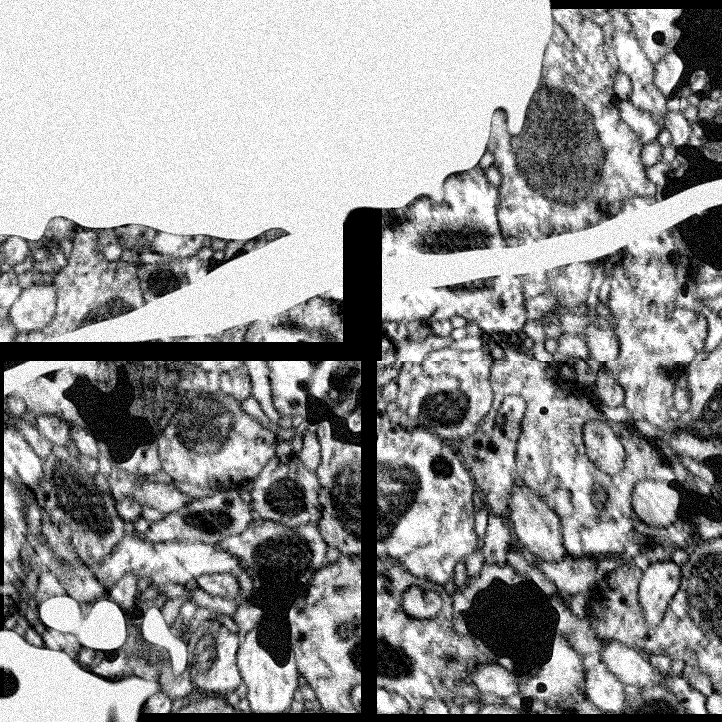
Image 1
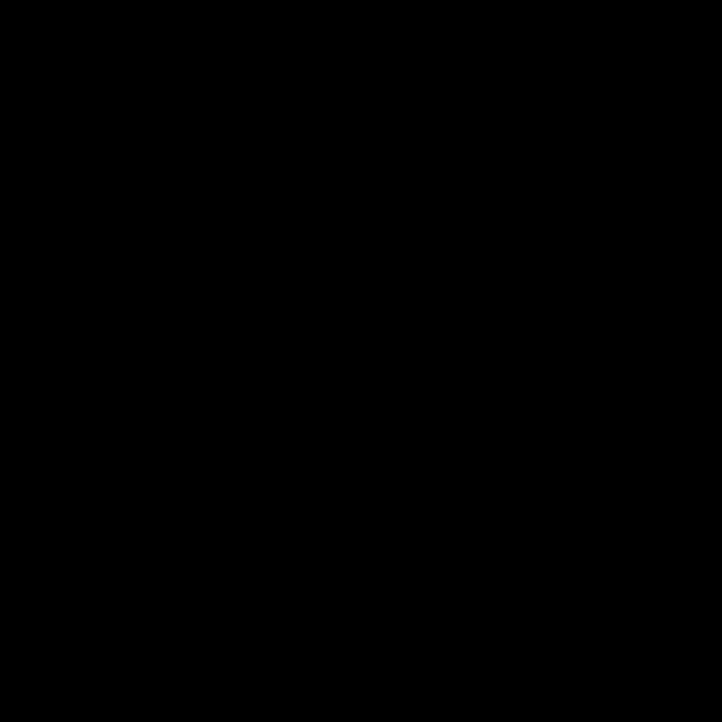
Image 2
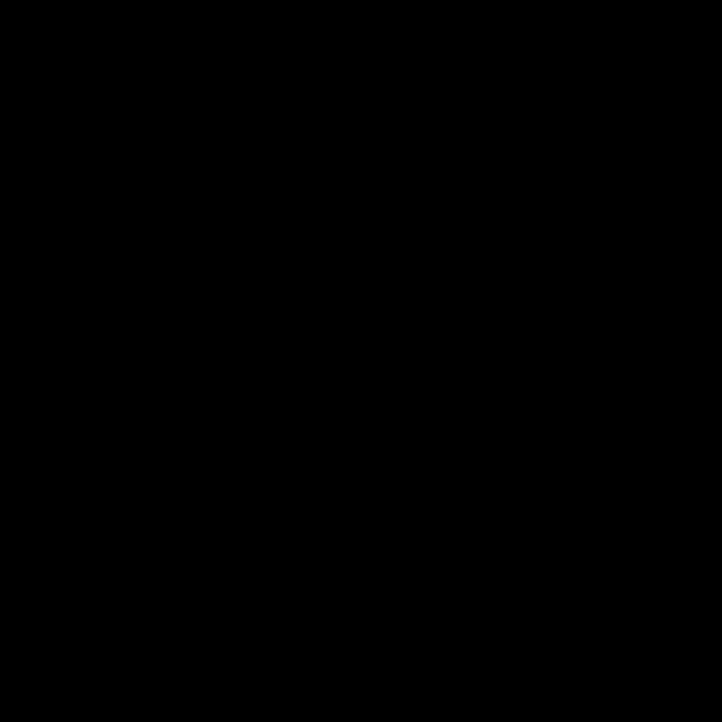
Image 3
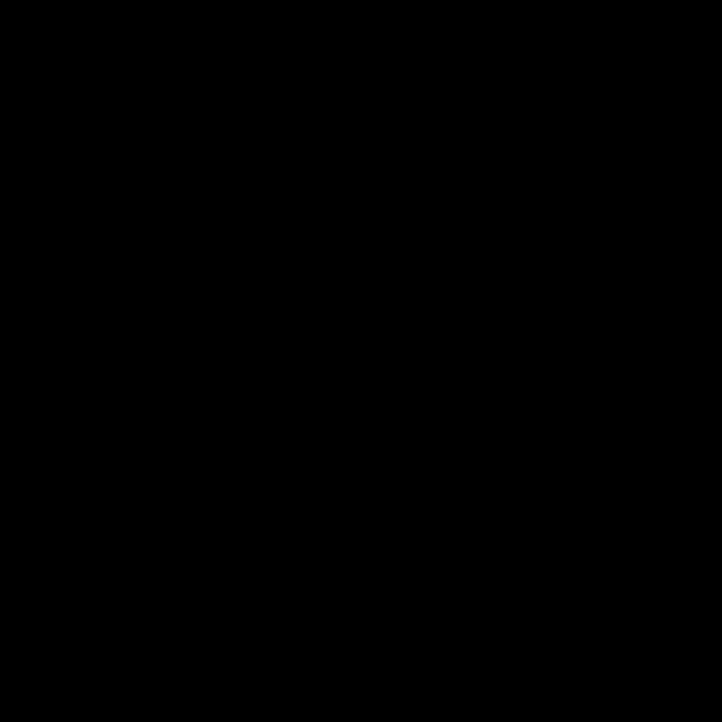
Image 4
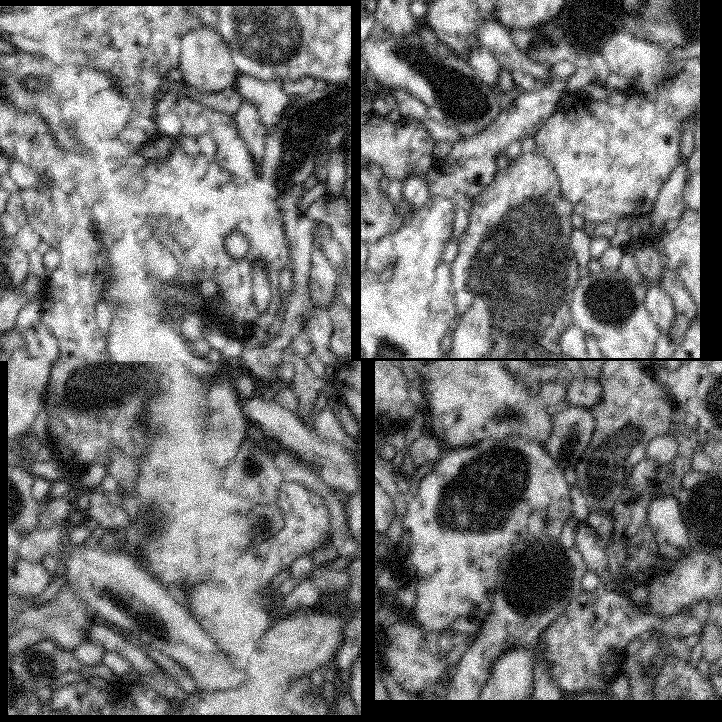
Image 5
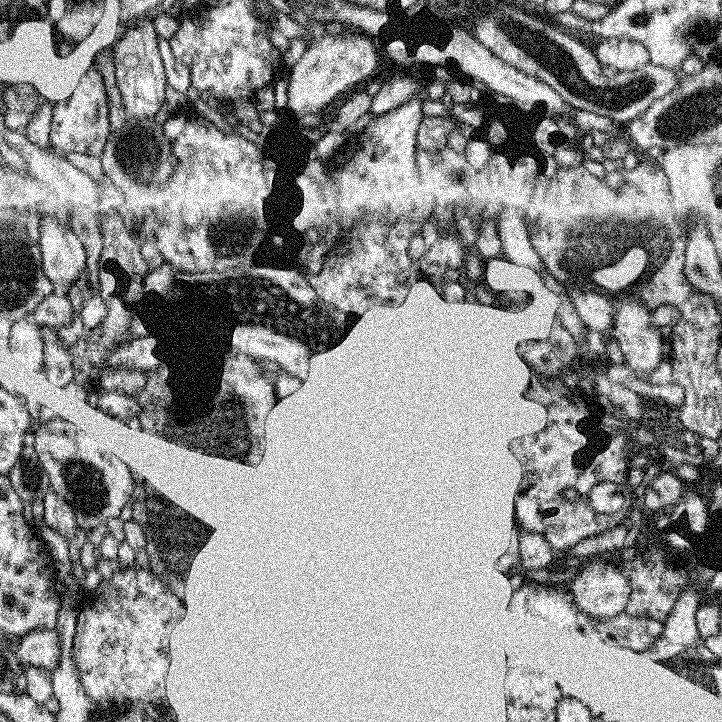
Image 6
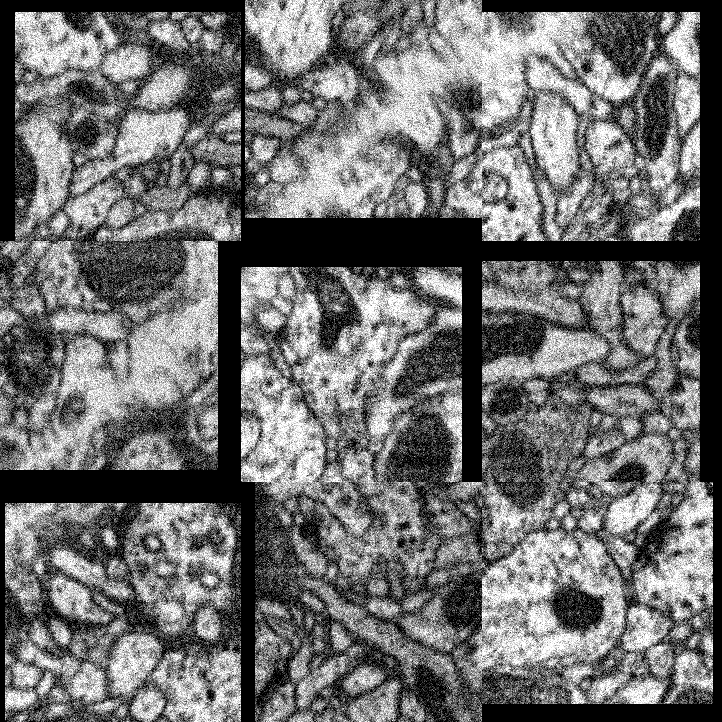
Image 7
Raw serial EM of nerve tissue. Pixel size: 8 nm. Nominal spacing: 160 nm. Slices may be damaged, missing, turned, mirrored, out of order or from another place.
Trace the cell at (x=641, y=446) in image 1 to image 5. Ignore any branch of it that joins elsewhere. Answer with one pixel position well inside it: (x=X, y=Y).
(x=200, y=201)

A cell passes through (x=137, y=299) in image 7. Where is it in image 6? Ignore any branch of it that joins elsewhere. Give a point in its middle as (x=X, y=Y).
(x=612, y=242)

